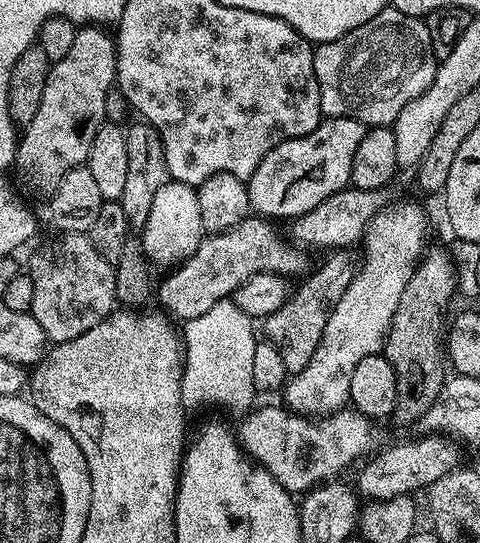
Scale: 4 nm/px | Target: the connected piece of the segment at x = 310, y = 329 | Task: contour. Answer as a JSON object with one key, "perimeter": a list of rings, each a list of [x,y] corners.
{"perimeter":[[[339,248],[328,253],[331,255],[324,260],[323,267],[316,274],[308,273],[302,279],[304,282],[296,290],[294,287],[290,291],[287,302],[281,304],[281,308],[277,308],[277,312],[273,312],[265,320],[266,341],[272,342],[281,352],[288,375],[301,372],[301,368],[305,368],[305,364],[309,364],[309,360],[313,358],[313,352],[317,350],[317,344],[321,342],[321,336],[325,332],[327,315],[333,312],[337,300],[345,296],[345,288],[349,288],[355,275],[357,258],[351,253],[352,251],[347,248]]]}

